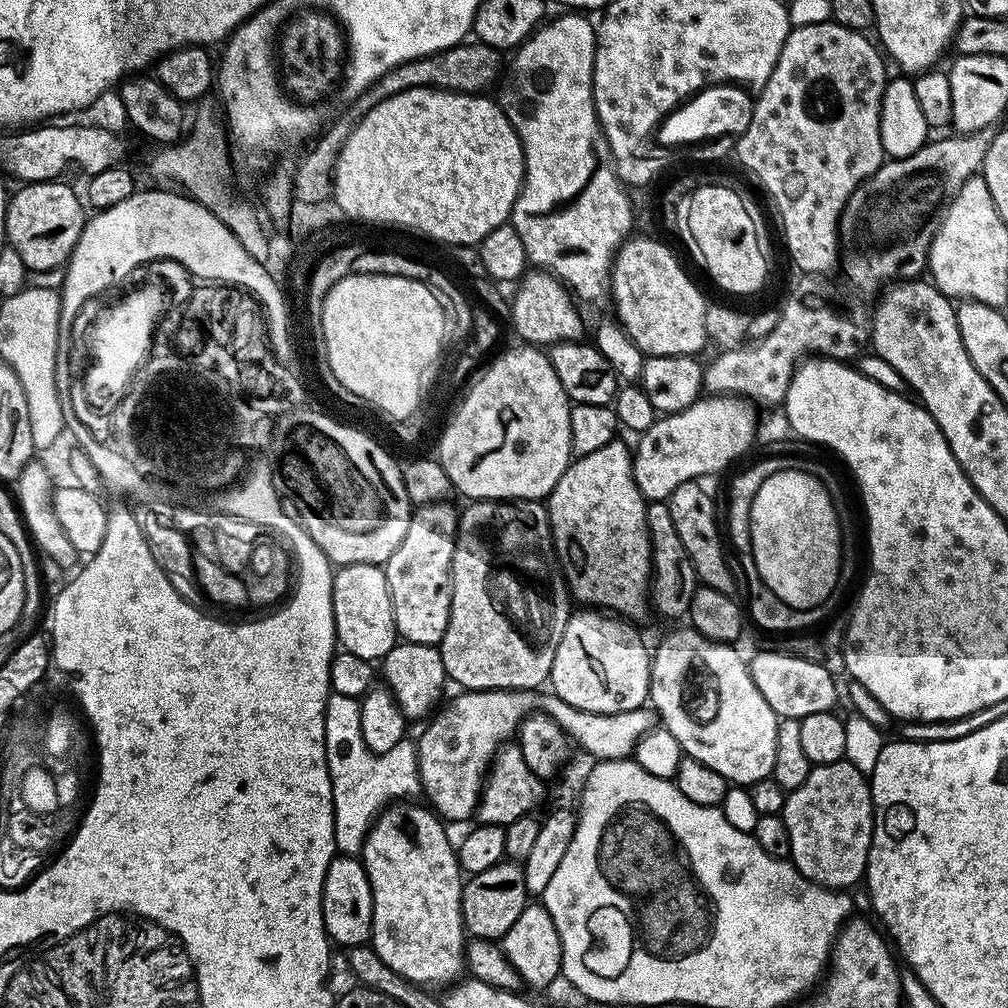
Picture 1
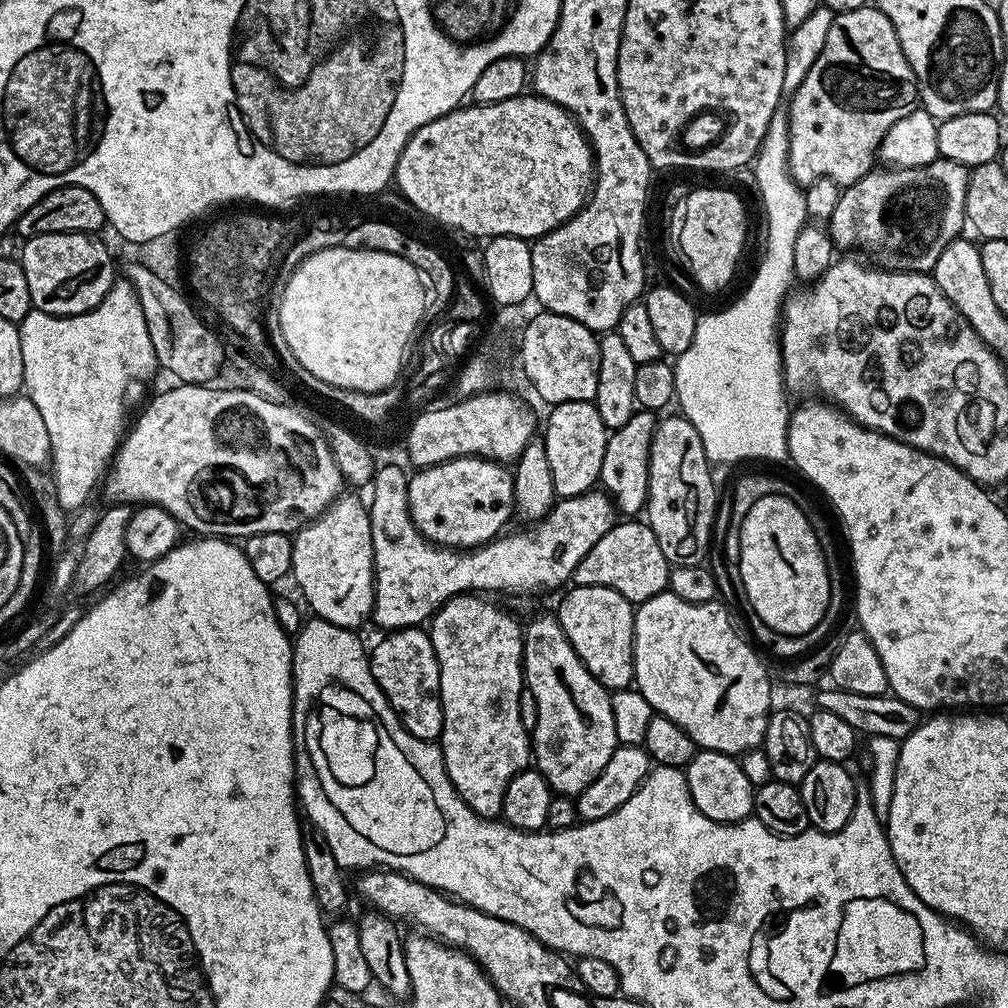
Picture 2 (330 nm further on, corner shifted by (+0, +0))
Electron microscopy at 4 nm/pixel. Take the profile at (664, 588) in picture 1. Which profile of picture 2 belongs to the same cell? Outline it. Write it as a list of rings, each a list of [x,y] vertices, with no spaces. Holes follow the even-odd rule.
[[[628,518],[623,522],[613,524],[610,531],[602,534],[598,542],[594,542],[594,550],[590,550],[590,554],[578,562],[571,583],[576,586],[597,584],[609,588],[625,596],[633,605],[639,606],[643,600],[654,598],[667,589],[670,565],[648,523],[636,518]]]

